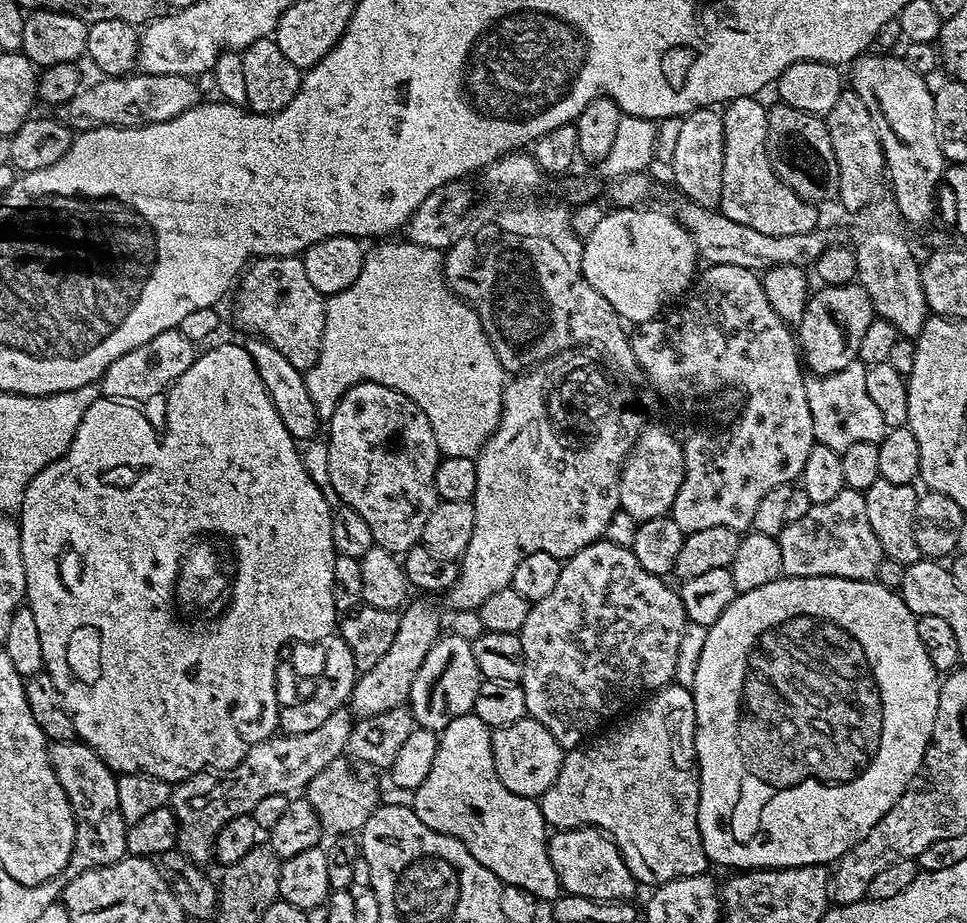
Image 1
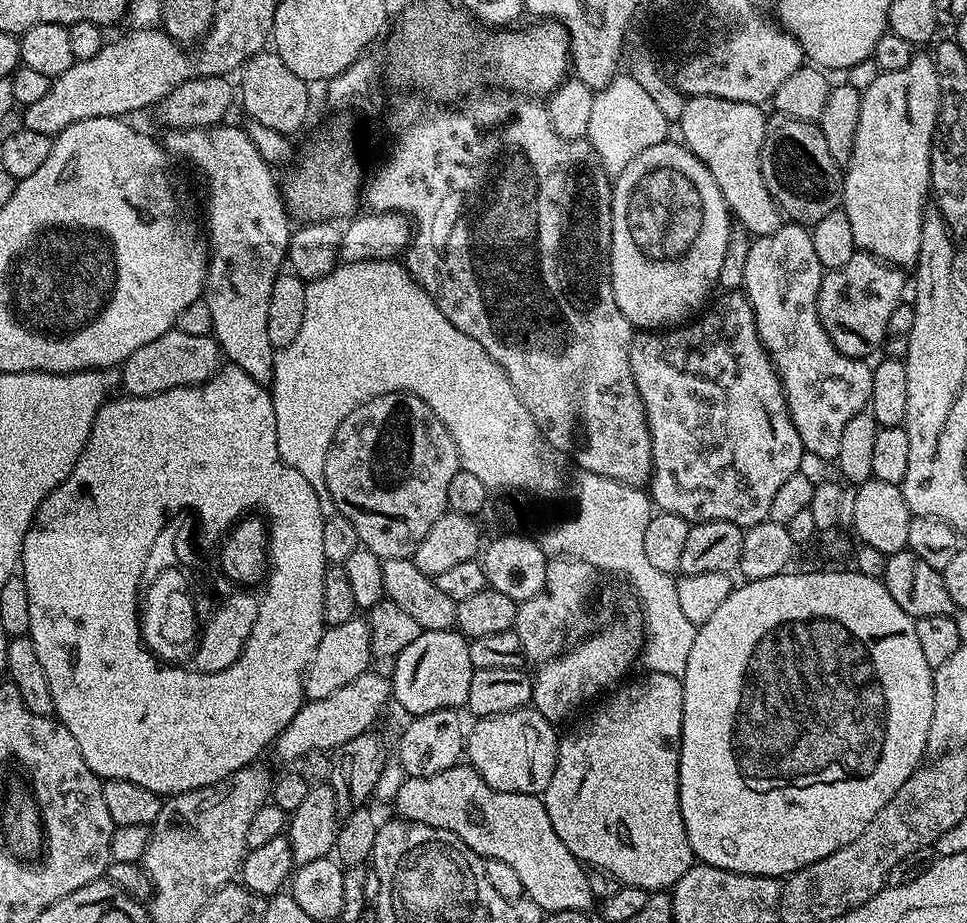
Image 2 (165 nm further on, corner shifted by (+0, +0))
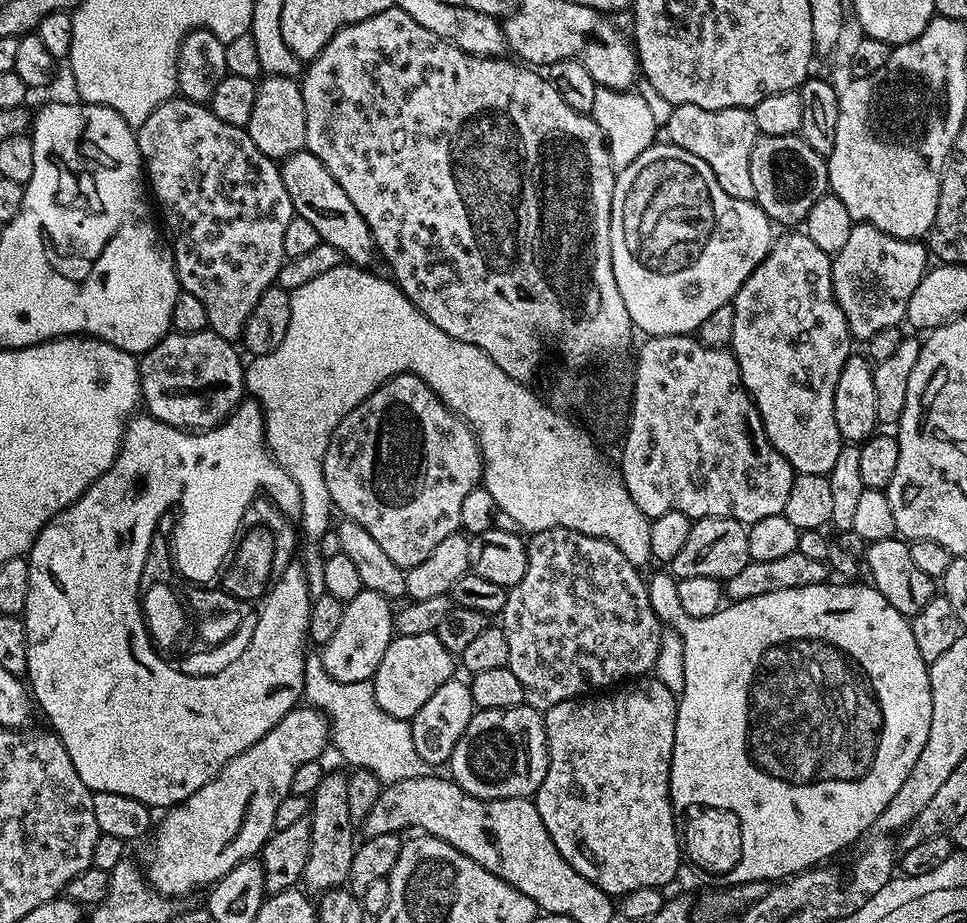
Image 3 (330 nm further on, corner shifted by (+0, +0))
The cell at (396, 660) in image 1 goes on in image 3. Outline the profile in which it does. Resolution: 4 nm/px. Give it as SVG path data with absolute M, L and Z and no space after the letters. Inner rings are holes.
M297 706L291 708L254 746L242 750L226 766L222 766L220 773L202 790L194 790L190 798L186 798L180 804L167 809L164 816L159 817L154 828L152 840L152 853L149 854L148 868L146 864L146 879L161 896L169 898L181 898L188 896L195 888L207 889L209 886L221 880L238 862L251 860L264 847L268 837L274 831L274 814L282 802L282 798L290 795L292 783L294 782L294 770L298 766L306 766L306 762L314 762L323 757L324 747L327 749L330 744L330 725L327 716L318 708L311 706Z

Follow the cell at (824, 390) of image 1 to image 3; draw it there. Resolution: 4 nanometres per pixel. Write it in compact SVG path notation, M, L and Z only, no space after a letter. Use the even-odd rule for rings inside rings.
M788 230L785 232L788 232L785 236L777 235L773 239L772 248L768 252L767 258L753 270L750 278L746 278L746 282L742 282L736 299L731 303L734 310L734 334L732 335L730 351L738 362L744 388L752 395L752 400L756 403L756 409L762 418L764 429L774 446L774 450L778 450L778 454L782 454L782 458L786 458L786 462L790 462L793 473L827 476L828 471L838 459L842 447L842 439L834 418L834 390L838 384L838 376L846 365L848 356L853 351L852 340L848 337L850 329L846 318L832 293L832 256L827 252L818 250L818 246L814 246L814 242L810 242L810 238L803 231Z

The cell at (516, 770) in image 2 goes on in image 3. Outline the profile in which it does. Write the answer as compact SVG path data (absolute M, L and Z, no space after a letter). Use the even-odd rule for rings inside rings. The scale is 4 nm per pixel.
M528 705L514 708L490 711L481 709L475 711L462 738L454 748L454 754L448 763L451 779L460 788L480 800L502 800L506 797L527 799L533 797L545 780L549 766L548 739L545 736L543 713Z

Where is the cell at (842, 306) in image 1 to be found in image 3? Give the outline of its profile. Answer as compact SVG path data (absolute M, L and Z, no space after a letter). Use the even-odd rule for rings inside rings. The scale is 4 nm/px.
M853 223L846 246L842 246L842 250L838 250L832 256L832 293L849 329L875 330L897 327L901 323L899 320L903 321L907 317L910 298L914 295L918 282L922 282L929 264L930 253L920 240L894 238L869 224Z

